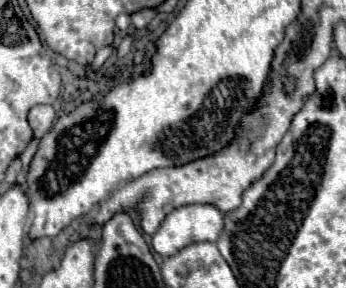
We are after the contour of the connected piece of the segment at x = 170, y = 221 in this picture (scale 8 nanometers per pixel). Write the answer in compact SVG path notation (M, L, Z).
M182 206L164 218L152 236L152 248L162 258L168 258L192 242L216 242L222 232L222 218L224 214L214 206Z

